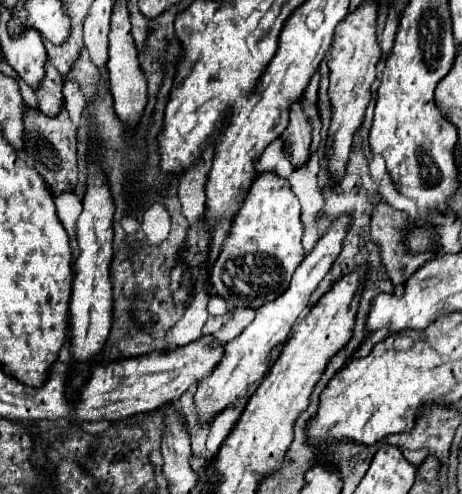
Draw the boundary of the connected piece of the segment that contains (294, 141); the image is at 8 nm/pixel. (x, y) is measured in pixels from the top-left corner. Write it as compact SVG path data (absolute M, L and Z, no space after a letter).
M301 102L291 106L291 122L287 130L281 134L285 146L291 150L291 158L295 168L305 166L309 160L309 146L311 146L311 122L301 112Z

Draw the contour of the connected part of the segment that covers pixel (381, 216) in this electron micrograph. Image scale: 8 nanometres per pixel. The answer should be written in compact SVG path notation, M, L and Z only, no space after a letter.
M387 202L375 204L375 216L371 216L371 240L379 246L383 266L395 286L403 284L411 272L415 272L425 260L433 258L431 252L411 254L403 244L403 232L407 228L407 214L395 210Z

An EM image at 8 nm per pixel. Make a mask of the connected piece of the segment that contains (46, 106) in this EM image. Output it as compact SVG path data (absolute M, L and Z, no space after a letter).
M47 60L47 72L43 76L43 84L41 84L39 90L35 90L35 96L39 100L39 108L47 116L55 116L63 106L61 80L63 80L63 76L55 70L51 60Z

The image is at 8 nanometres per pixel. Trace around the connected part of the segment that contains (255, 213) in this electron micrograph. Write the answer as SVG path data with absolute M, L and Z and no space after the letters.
M275 172L259 174L247 200L235 214L223 252L213 266L211 282L217 294L235 308L249 306L255 310L281 296L289 288L291 276L305 256L301 248L303 224L299 216L301 206L289 182Z

